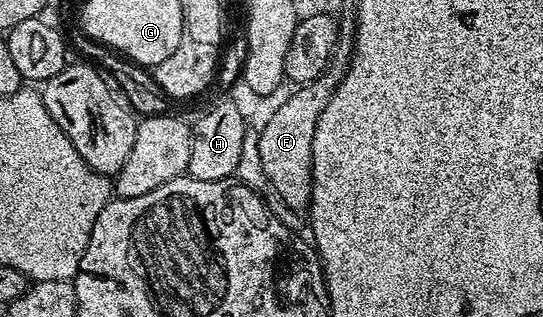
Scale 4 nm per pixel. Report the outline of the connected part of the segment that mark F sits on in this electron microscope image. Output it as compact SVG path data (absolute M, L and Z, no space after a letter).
M326 72L318 80L310 84L293 89L293 94L273 112L264 127L259 127L257 142L259 159L262 162L262 170L268 178L268 186L286 205L292 210L307 211L308 201L312 199L312 145L314 144L314 128L318 124L318 116L326 108L330 96L335 92L340 83L339 73Z

